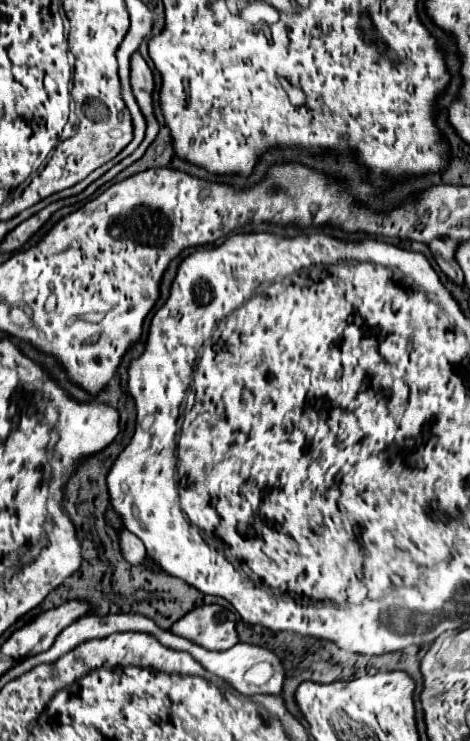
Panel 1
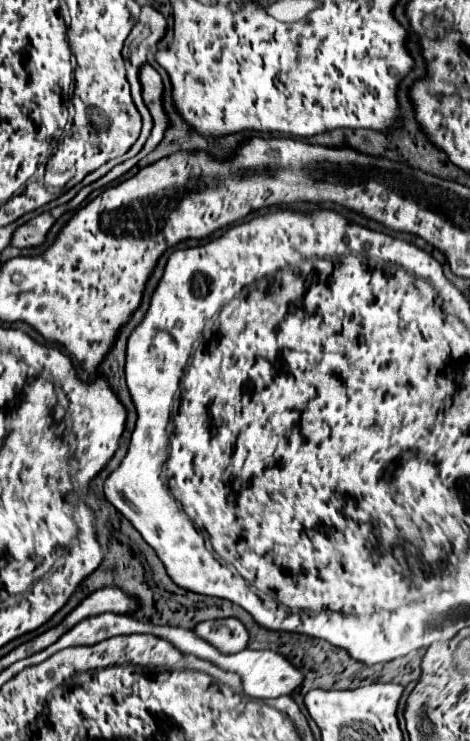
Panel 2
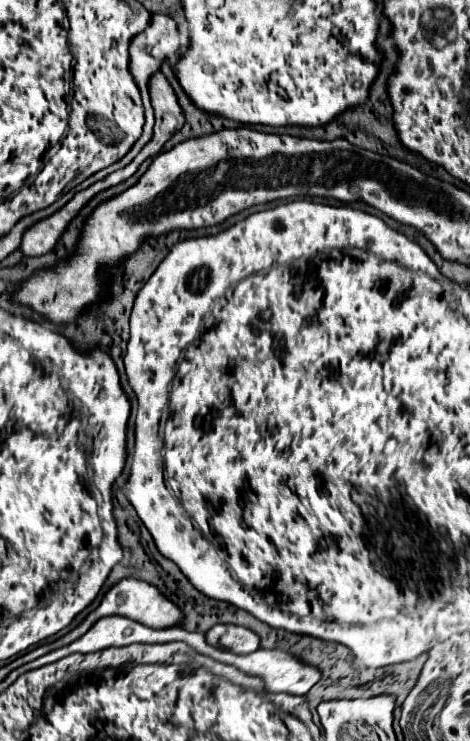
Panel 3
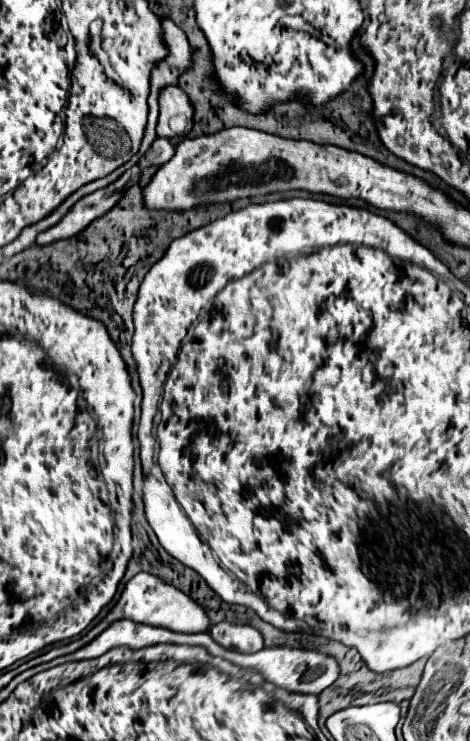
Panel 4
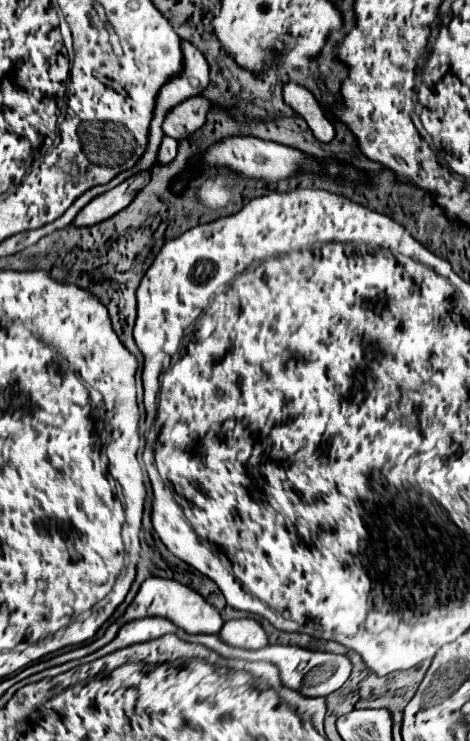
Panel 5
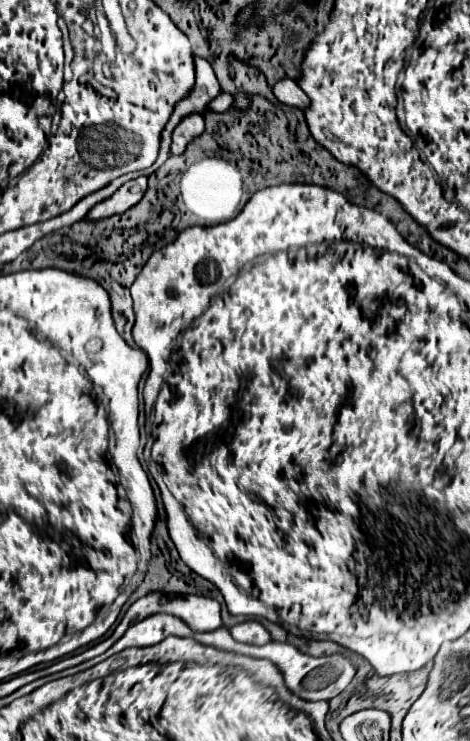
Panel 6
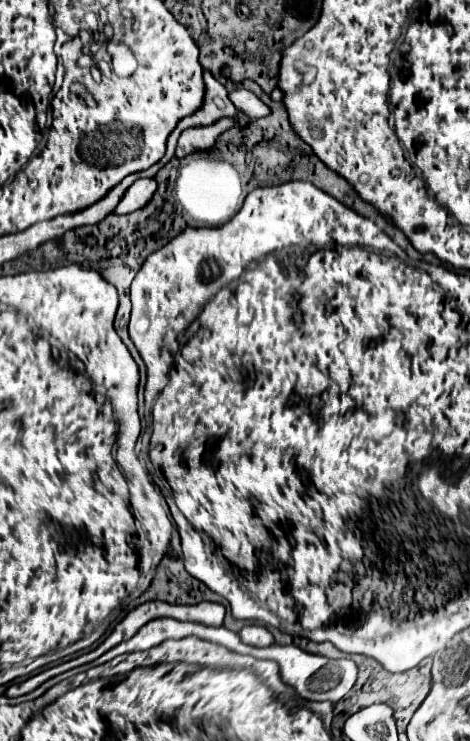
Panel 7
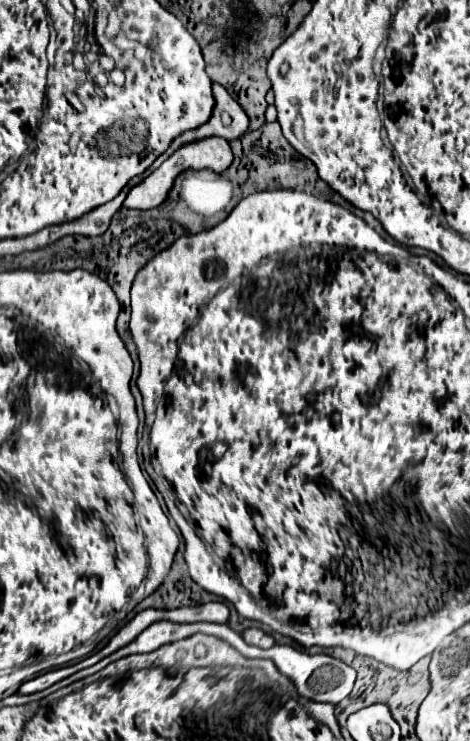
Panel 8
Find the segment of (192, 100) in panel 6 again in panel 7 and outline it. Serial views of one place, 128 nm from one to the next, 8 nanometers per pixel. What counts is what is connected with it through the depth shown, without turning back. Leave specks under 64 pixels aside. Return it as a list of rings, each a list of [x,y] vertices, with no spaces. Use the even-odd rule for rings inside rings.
[[[208,70],[204,72],[204,82],[206,82],[206,100],[204,100],[204,108],[200,108],[200,112],[194,112],[192,118],[184,118],[180,120],[180,124],[176,126],[176,130],[172,132],[172,136],[168,138],[168,150],[166,156],[172,158],[174,156],[174,148],[178,142],[178,136],[188,130],[188,128],[196,128],[196,126],[210,126],[214,122],[218,122],[220,118],[234,118],[236,116],[236,108],[228,98],[228,90],[226,86],[222,86]]]

